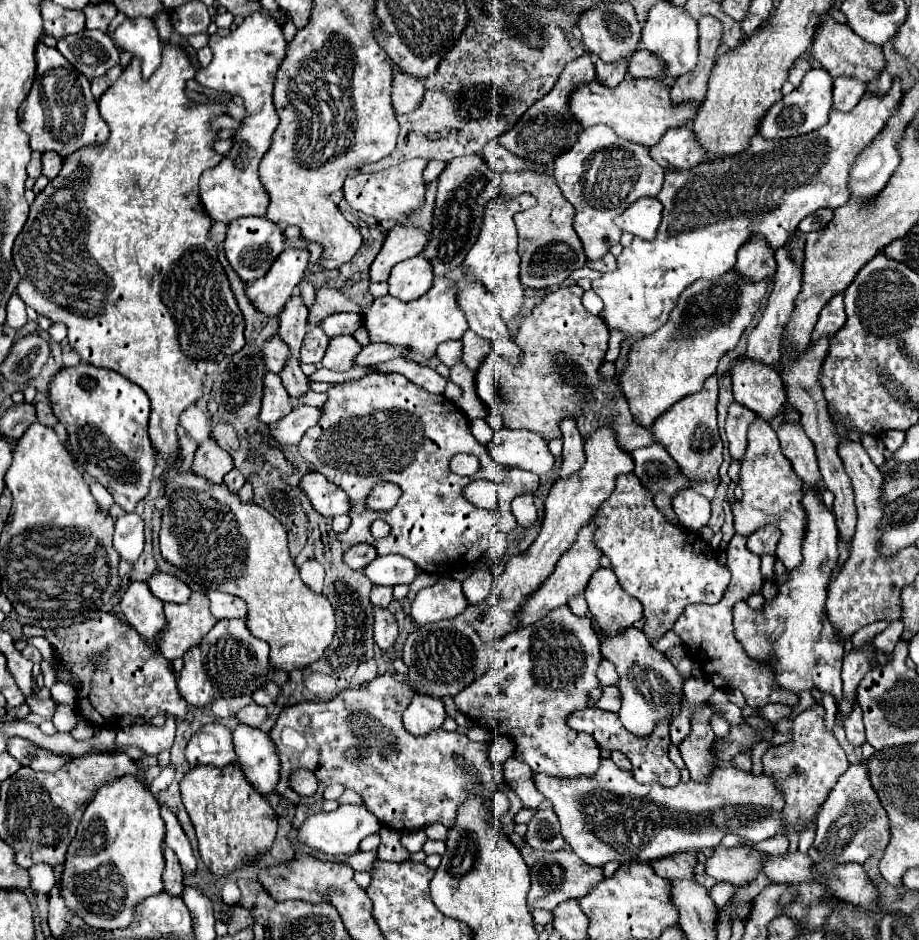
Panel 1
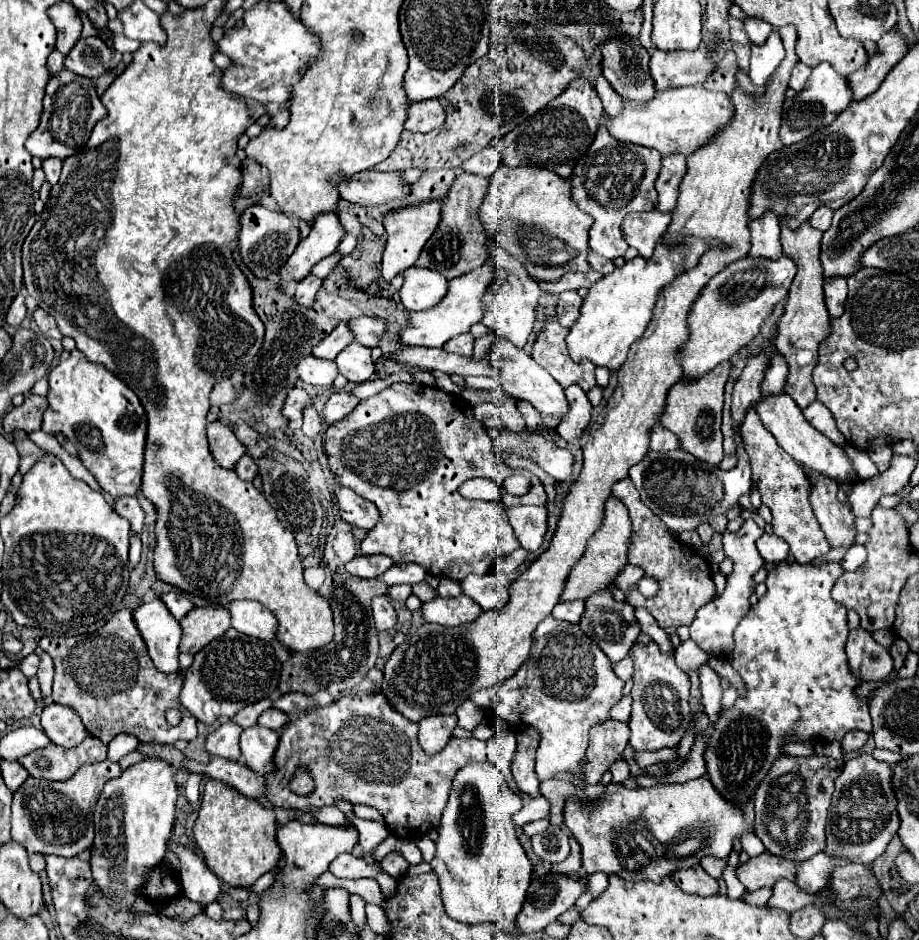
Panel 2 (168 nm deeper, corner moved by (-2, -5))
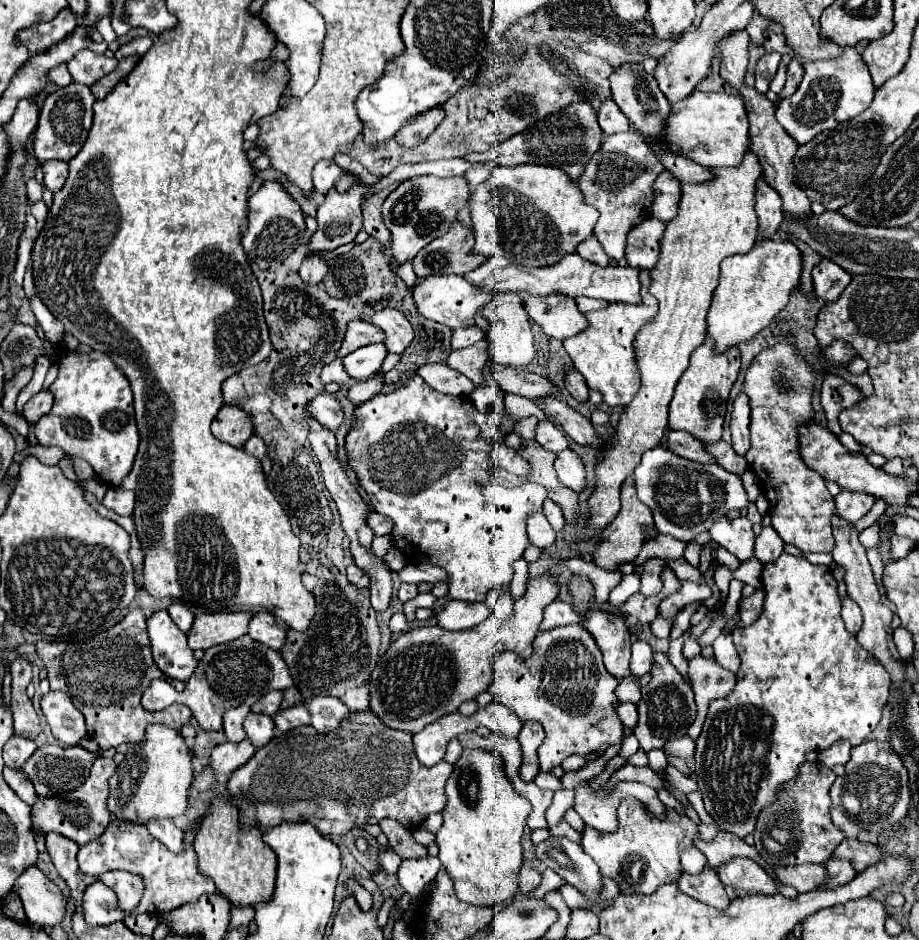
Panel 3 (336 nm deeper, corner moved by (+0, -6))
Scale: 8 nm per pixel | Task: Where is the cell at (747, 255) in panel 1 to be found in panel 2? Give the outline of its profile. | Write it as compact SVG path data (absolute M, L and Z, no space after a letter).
M766 211L762 217L754 219L750 223L752 233L752 249L750 257L766 257L766 259L778 259L782 255L780 245L780 225L778 215L774 211Z

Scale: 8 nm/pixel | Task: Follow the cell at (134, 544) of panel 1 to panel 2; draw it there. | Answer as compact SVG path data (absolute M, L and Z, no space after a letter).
M122 497L122 499L116 499L114 501L114 511L118 515L122 515L124 519L130 521L132 529L134 531L142 531L142 525L144 525L144 511L138 503L138 497Z

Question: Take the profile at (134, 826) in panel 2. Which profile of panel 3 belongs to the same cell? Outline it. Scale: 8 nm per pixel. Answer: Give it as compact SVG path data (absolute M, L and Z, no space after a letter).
M152 724L146 740L134 746L108 780L108 810L114 818L146 826L150 820L178 818L186 810L186 790L192 784L192 756L178 732Z

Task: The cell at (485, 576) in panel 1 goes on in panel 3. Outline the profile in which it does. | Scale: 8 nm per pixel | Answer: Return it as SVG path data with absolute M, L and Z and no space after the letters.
M490 588L488 596L486 596L486 602L488 602L492 614L496 614L498 618L510 618L512 616L514 598L510 596L508 590L504 590L504 588Z

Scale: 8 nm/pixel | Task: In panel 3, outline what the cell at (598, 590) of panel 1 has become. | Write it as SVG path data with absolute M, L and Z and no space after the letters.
M590 610L584 622L586 630L596 640L598 648L604 656L606 670L622 680L630 676L628 660L630 660L630 628L620 614L604 612L604 610Z

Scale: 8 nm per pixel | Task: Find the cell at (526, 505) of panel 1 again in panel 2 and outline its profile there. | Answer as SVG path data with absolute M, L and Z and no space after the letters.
M518 505L508 511L510 525L526 551L536 551L548 531L548 511L536 505Z

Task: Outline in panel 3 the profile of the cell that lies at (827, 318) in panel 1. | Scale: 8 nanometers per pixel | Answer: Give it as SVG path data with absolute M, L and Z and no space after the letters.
M826 258L812 270L812 278L814 278L814 292L824 302L838 300L838 296L844 292L844 288L852 280L852 276L846 270L838 268L838 264Z

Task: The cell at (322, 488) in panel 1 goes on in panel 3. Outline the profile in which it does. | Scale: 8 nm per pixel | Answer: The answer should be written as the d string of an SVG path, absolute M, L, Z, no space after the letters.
M374 510L368 512L366 524L370 524L370 528L372 528L372 532L374 532L376 536L390 534L390 530L392 530L392 520L386 518L386 516L382 516L382 514L378 514L378 512L374 512Z

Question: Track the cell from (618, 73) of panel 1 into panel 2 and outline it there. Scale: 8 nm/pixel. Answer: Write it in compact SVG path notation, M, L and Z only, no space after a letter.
M600 75L598 81L596 81L596 91L598 91L598 97L600 97L602 105L604 105L606 115L608 115L608 117L620 115L620 111L622 111L622 107L624 107L624 101L620 99L620 95L616 95L616 91L612 89L612 85L608 85L608 83L604 81L602 75Z

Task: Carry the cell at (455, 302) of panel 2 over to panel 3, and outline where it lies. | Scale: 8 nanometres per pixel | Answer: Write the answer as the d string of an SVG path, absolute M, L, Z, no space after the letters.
M576 252L570 256L564 256L558 264L550 268L522 268L502 256L488 258L480 268L474 272L464 274L464 278L478 286L482 292L530 292L532 296L548 296L552 292L576 298L576 296L590 296L590 298L600 298L606 302L630 302L638 304L640 302L640 282L638 282L638 268L622 268L622 266L606 266L600 268L588 260L582 260Z

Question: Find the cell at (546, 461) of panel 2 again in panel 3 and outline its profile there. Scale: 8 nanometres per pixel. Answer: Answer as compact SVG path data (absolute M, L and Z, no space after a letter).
M572 450L560 452L556 456L554 468L556 468L558 480L564 486L572 488L574 492L582 492L584 490L584 486L586 486L586 472L584 472L584 464L582 464L578 454L574 454Z

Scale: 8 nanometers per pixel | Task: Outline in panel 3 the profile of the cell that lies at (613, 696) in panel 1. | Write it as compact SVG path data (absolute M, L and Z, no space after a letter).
M618 704L616 708L618 712L618 718L622 720L622 724L626 728L634 728L636 722L638 722L638 712L636 712L636 706L634 704Z

